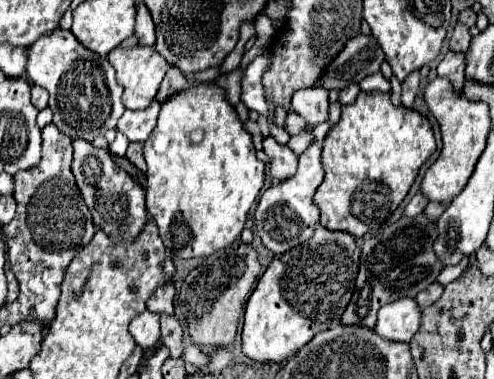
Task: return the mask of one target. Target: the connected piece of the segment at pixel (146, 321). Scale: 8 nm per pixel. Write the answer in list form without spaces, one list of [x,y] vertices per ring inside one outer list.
[[[144,310],[142,314],[132,318],[130,334],[134,336],[136,344],[142,346],[144,350],[156,346],[160,340],[160,316],[156,312]]]

